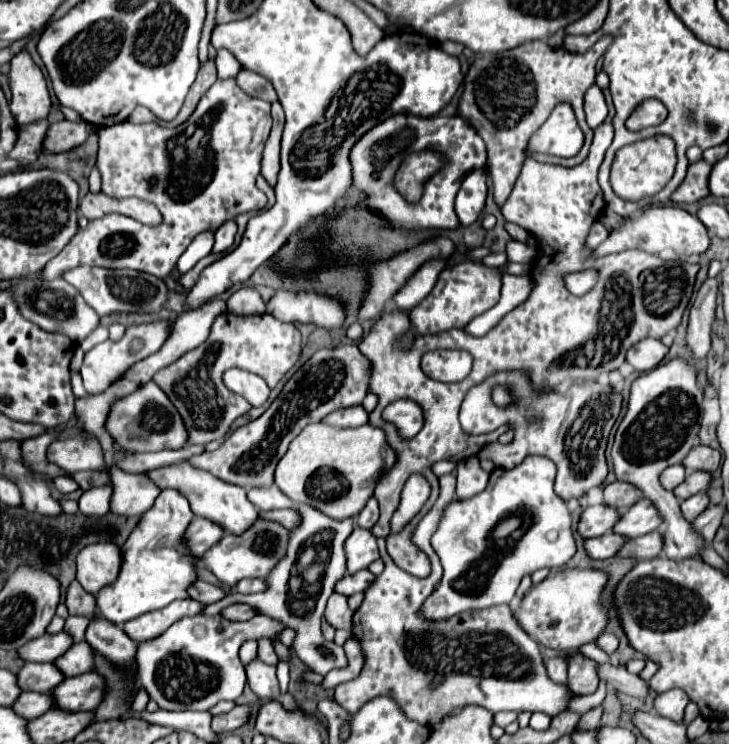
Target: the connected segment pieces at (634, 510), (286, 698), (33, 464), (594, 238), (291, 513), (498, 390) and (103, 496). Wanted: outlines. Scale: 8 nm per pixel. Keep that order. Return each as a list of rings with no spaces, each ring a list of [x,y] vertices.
[[[642,498],[634,506],[630,506],[630,510],[622,512],[622,518],[618,518],[612,532],[624,538],[638,538],[656,530],[660,522],[662,520],[658,518],[658,510],[646,498]]]
[[[254,660],[246,666],[246,674],[248,674],[248,686],[258,698],[270,698],[274,702],[280,702],[282,706],[286,706],[286,710],[300,708],[292,694],[280,692],[278,680],[276,680],[276,666],[268,666],[268,664],[262,664],[260,660]]]
[[[42,434],[36,438],[26,438],[20,442],[20,450],[22,450],[22,458],[28,464],[28,468],[32,472],[40,472],[44,476],[48,476],[50,480],[58,478],[58,476],[70,476],[66,474],[62,468],[58,468],[56,464],[50,464],[46,460],[46,448],[52,442],[52,434]]]
[[[594,222],[592,230],[590,230],[588,238],[586,238],[586,246],[588,246],[590,250],[594,250],[594,248],[596,248],[600,242],[604,242],[604,240],[606,240],[606,236],[608,236],[606,228],[604,228],[600,222]]]
[[[270,510],[270,512],[258,512],[260,518],[274,520],[286,528],[294,528],[300,522],[300,516],[296,510]]]
[[[494,386],[492,388],[492,400],[500,408],[508,408],[514,402],[514,394],[506,386]]]
[[[112,484],[100,486],[100,488],[90,488],[82,492],[78,504],[80,512],[86,516],[102,516],[110,510],[110,498],[112,498]]]

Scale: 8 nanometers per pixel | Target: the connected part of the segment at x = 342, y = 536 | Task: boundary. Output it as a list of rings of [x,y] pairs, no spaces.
[[[306,506],[306,534],[308,536],[292,536],[292,546],[288,546],[286,556],[270,574],[266,576],[266,592],[242,596],[232,594],[226,596],[224,602],[246,602],[254,606],[260,614],[270,616],[284,626],[296,632],[292,650],[294,654],[316,674],[328,674],[332,668],[344,668],[348,664],[344,648],[336,646],[334,642],[326,642],[320,630],[320,620],[326,608],[328,596],[334,592],[334,584],[346,574],[346,556],[344,556],[344,542],[354,530],[354,518],[334,520],[312,506]]]

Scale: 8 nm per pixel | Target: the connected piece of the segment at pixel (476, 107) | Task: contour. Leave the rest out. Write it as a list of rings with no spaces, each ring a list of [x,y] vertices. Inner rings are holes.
[[[604,36],[586,54],[572,54],[564,48],[550,48],[546,42],[534,40],[534,42],[524,42],[522,46],[516,46],[506,52],[484,54],[472,62],[472,66],[464,76],[464,92],[460,96],[456,114],[464,118],[486,142],[486,152],[488,152],[486,172],[488,176],[492,176],[492,196],[498,206],[502,206],[510,196],[514,182],[520,174],[522,162],[528,158],[530,136],[544,124],[544,120],[550,116],[552,108],[558,102],[572,104],[586,140],[582,150],[574,158],[546,160],[550,156],[542,156],[544,160],[538,162],[576,166],[586,158],[594,132],[586,124],[582,98],[584,92],[596,82],[596,72],[594,72],[596,60],[606,52],[610,42],[612,38]]]

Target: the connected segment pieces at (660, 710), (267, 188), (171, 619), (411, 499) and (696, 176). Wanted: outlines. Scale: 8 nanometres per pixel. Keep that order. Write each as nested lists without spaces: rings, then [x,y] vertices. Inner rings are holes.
[[[672,688],[664,694],[658,694],[654,698],[654,710],[658,716],[664,716],[664,718],[670,718],[674,722],[682,722],[684,718],[684,708],[688,704],[688,696],[684,690],[680,688]]]
[[[258,176],[258,178],[256,178],[256,186],[258,186],[258,188],[266,194],[268,199],[263,210],[271,208],[276,200],[274,189],[270,186],[270,184],[268,184],[268,182],[266,182],[266,180],[264,180],[264,178],[262,178],[262,176]]]
[[[178,600],[162,610],[154,610],[150,614],[142,614],[130,622],[124,624],[124,632],[134,642],[146,642],[150,638],[158,638],[158,634],[166,632],[178,618],[184,618],[186,614],[200,614],[204,606],[196,600]]]
[[[420,474],[410,476],[402,490],[400,506],[392,516],[392,530],[394,532],[402,530],[402,526],[422,508],[422,504],[428,500],[428,496],[430,496],[430,484]]]
[[[698,160],[692,162],[688,166],[688,174],[686,180],[682,182],[682,186],[678,186],[678,190],[672,194],[672,200],[678,204],[692,204],[698,202],[700,198],[708,196],[708,176],[710,176],[712,166],[706,160]]]

